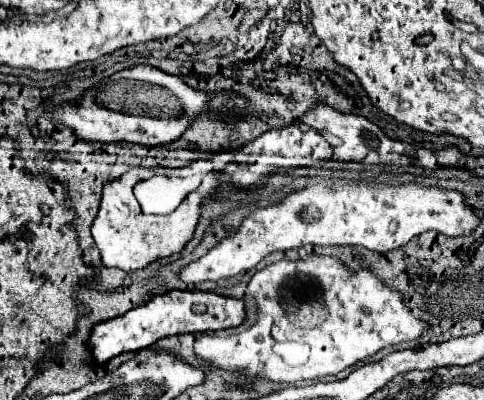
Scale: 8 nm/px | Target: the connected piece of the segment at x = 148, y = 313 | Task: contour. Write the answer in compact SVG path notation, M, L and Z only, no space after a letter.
M168 291L164 295L154 295L144 305L130 309L128 313L98 323L90 335L90 349L96 363L106 363L108 359L150 347L162 337L178 333L204 333L228 327L238 327L246 317L244 301L234 297L224 297L210 291Z

